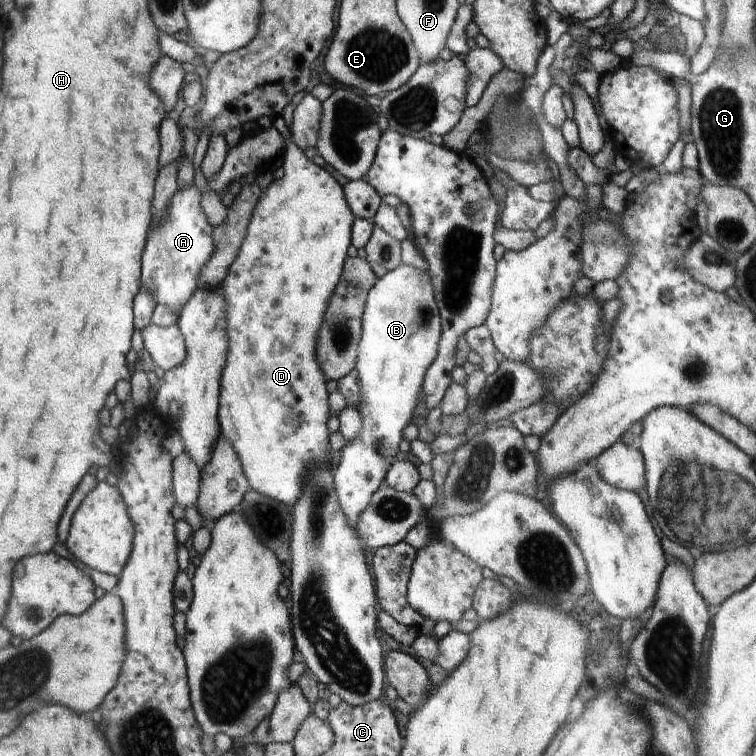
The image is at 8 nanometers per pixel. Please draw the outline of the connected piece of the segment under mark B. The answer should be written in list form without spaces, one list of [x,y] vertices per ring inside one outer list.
[[[400,263],[394,270],[376,281],[368,291],[362,317],[362,334],[355,364],[361,388],[362,404],[359,410],[363,420],[360,436],[342,447],[340,464],[334,468],[333,483],[339,503],[355,530],[360,513],[371,501],[375,490],[383,483],[394,457],[400,451],[403,430],[421,409],[423,380],[428,367],[435,361],[441,337],[441,316],[435,301],[431,278],[414,265]]]

